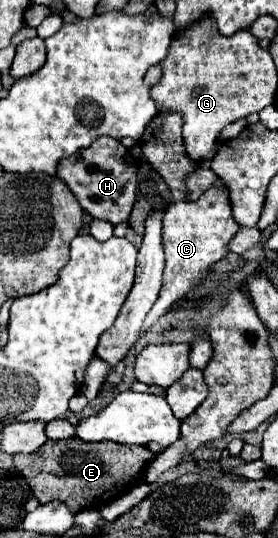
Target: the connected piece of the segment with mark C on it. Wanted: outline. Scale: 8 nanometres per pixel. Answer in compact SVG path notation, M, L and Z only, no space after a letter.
M211 188L199 200L181 200L169 206L163 216L163 246L165 246L165 270L163 288L151 312L145 318L145 328L149 328L169 306L181 300L189 290L193 290L207 274L209 268L227 256L227 242L239 224L231 218L231 202L227 188Z

